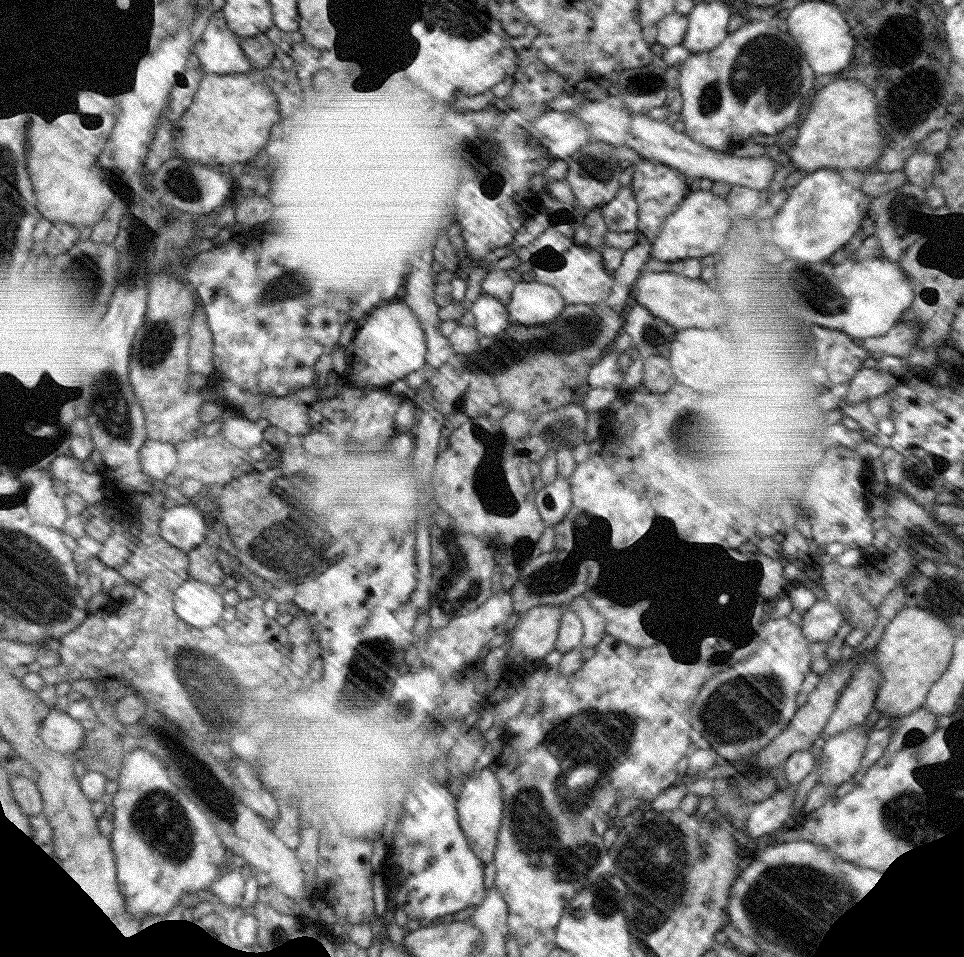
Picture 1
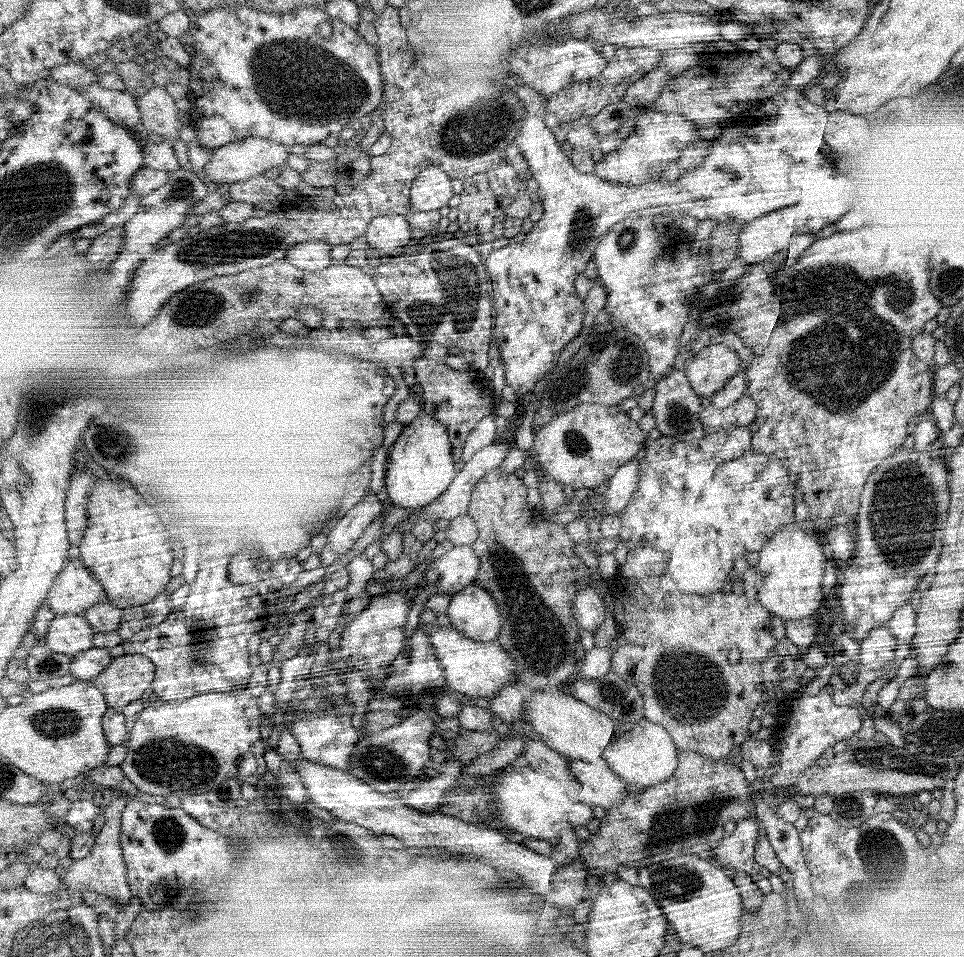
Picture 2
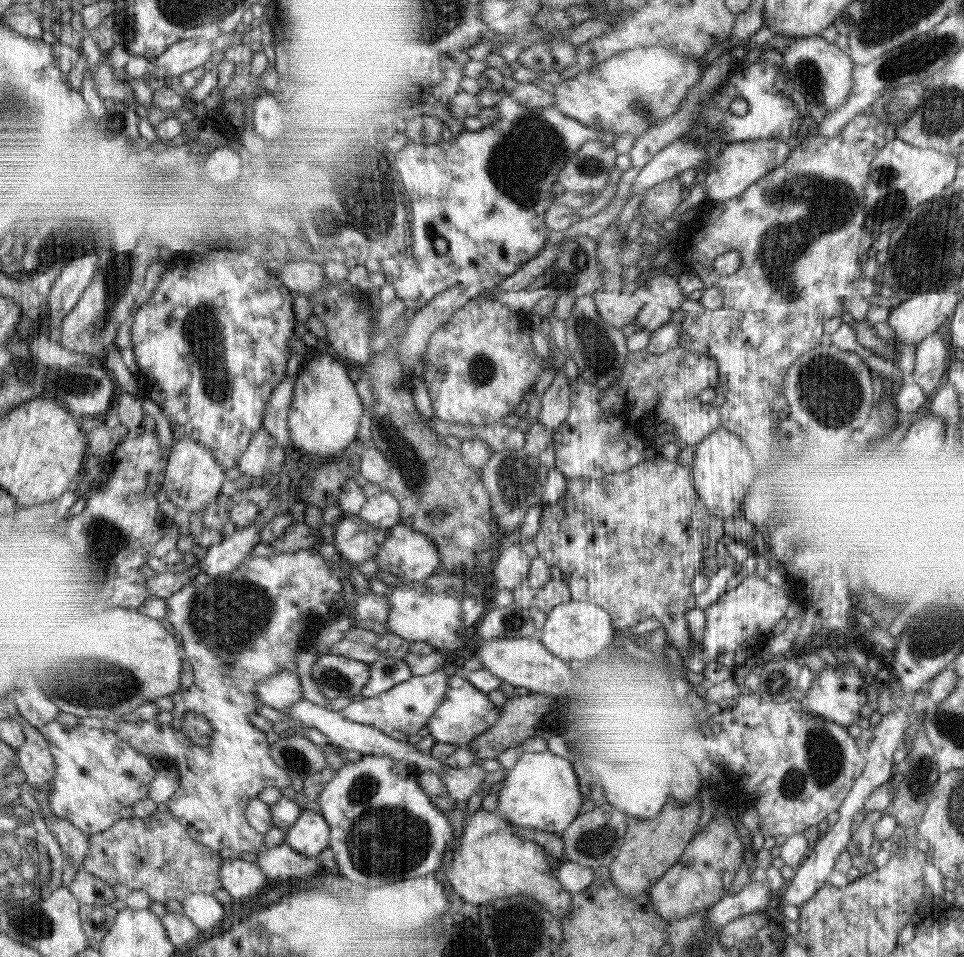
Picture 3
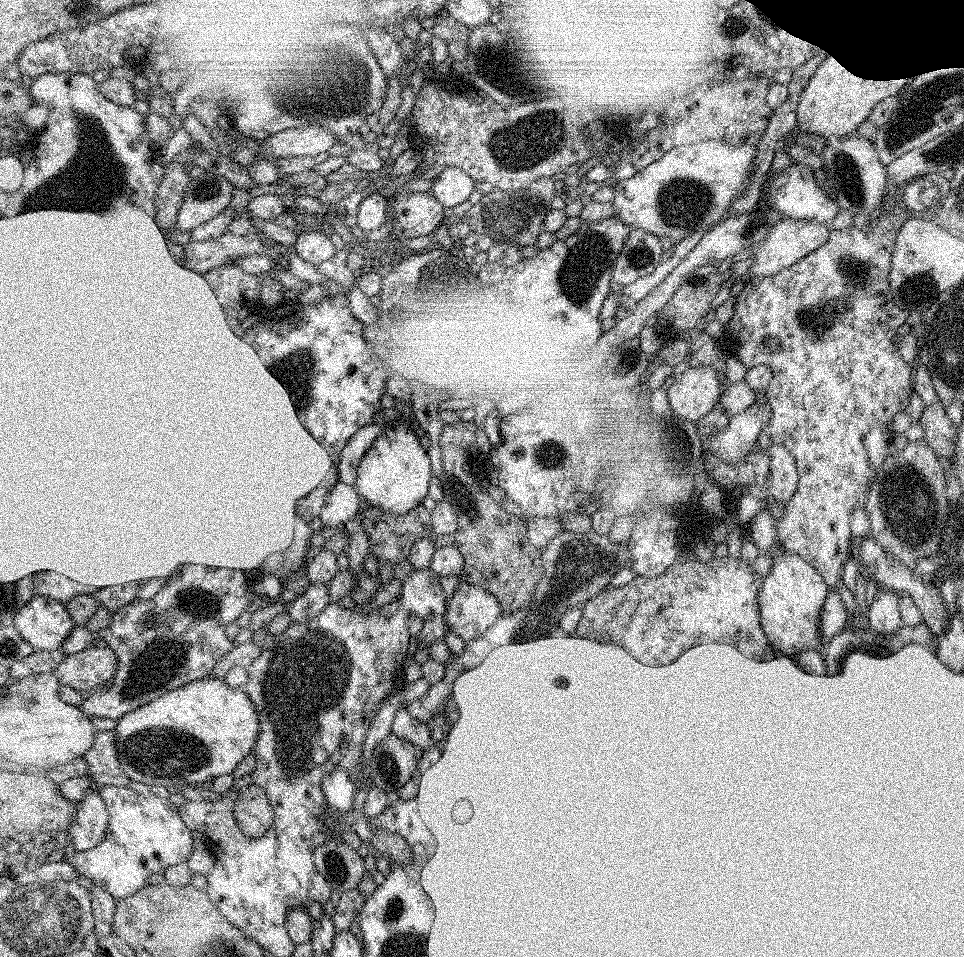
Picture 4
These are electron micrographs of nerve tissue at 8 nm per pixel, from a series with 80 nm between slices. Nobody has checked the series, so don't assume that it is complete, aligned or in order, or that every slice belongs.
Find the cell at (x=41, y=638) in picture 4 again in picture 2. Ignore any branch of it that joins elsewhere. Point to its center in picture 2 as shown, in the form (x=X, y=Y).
(x=68, y=634)

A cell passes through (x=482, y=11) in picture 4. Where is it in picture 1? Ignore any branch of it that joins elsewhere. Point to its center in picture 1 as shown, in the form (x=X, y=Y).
(x=61, y=731)

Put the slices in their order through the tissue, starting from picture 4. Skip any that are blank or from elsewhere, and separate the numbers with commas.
4, 3, 1, 2

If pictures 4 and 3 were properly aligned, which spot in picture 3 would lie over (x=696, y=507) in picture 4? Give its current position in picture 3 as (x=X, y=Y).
(x=627, y=407)

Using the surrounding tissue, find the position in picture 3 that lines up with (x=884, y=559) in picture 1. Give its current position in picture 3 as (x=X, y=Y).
(x=813, y=595)

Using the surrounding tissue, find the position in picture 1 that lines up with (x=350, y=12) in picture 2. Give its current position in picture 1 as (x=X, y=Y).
(x=7, y=660)

